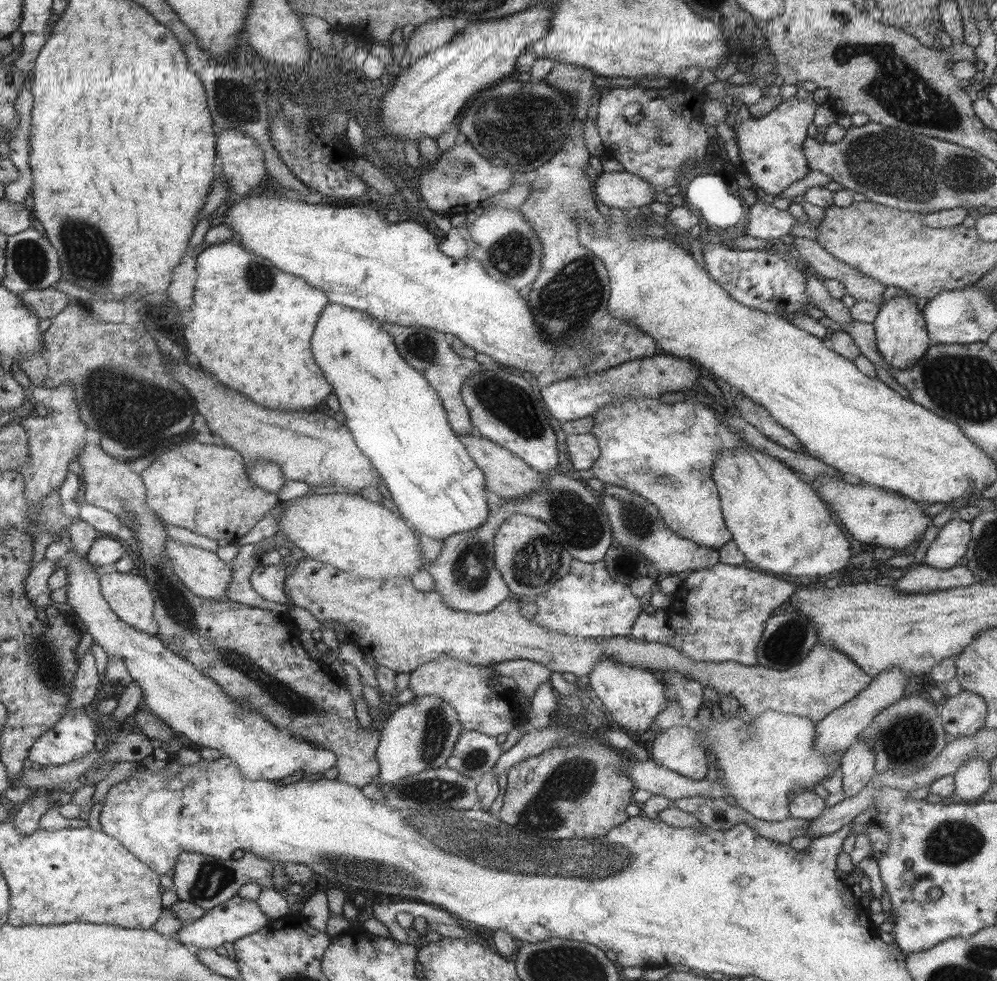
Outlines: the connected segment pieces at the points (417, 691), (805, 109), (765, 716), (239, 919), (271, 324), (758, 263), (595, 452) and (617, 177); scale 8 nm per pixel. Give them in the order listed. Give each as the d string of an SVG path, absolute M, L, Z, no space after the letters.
M439 657L420 664L409 674L409 690L417 697L438 696L457 713L462 730L475 730L496 737L507 734L520 722L522 707L515 694L499 686L495 670L485 665L469 664L455 657Z
M809 93L801 100L793 95L768 113L762 113L760 118L750 116L740 120L740 124L733 128L742 163L740 170L747 175L755 189L777 197L791 182L805 177L807 164L806 158L801 154L802 143L806 139L807 126L812 122L817 107L818 104Z
M766 710L761 716L751 718L751 723L745 725L739 717L725 718L711 721L707 726L699 726L694 716L687 724L688 727L697 727L699 734L703 735L703 746L710 750L717 760L717 768L723 770L723 780L728 784L731 796L743 810L746 810L753 818L773 822L785 820L789 816L789 798L795 792L805 789L813 789L816 784L828 777L835 769L841 767L841 755L825 755L815 751L814 730L816 725L808 718L783 714L778 711Z
M231 897L220 905L215 905L213 908L206 910L199 918L196 918L191 924L183 925L176 932L175 939L181 944L187 944L193 949L199 948L217 948L225 944L225 942L235 942L243 938L245 935L257 932L259 928L269 925L269 920L259 910L257 903L249 899Z
M236 241L211 245L197 256L196 281L192 305L188 310L191 320L183 330L188 354L193 354L201 368L219 376L223 384L243 392L249 400L273 410L300 411L316 409L316 405L331 392L321 370L315 366L309 352L309 338L317 324L319 312L327 304L325 294L305 280L283 274L270 261L255 256Z
M701 244L702 258L705 263L704 269L711 278L713 278L721 287L726 290L729 295L741 304L747 305L749 308L759 309L764 313L771 313L780 316L781 312L785 312L783 318L791 321L792 314L806 314L803 307L806 303L804 295L804 281L802 270L798 270L796 264L791 261L783 261L773 252L767 250L735 250L731 248L723 248L721 244Z
M589 433L566 435L565 450L574 470L587 470L599 456L599 447Z
M627 172L601 173L594 178L594 190L601 204L636 211L655 202L655 189L641 176Z

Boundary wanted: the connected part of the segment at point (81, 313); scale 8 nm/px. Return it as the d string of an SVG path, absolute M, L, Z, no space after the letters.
M71 297L69 299L69 304L65 307L63 312L60 312L54 319L51 320L52 325L47 332L44 332L44 341L42 342L42 351L40 355L33 355L28 359L22 360L18 363L18 368L26 373L28 378L31 380L32 386L43 386L51 388L59 388L66 384L66 382L72 382L74 384L75 400L77 405L79 405L79 413L81 413L81 418L83 422L87 425L89 430L95 430L99 432L100 445L103 447L105 452L110 453L111 456L117 458L137 458L137 463L140 459L153 452L155 448L161 449L163 447L163 438L173 438L173 436L179 436L181 432L185 432L191 424L191 418L195 414L195 408L192 402L192 398L189 398L187 391L179 386L176 380L173 380L167 373L167 364L164 360L161 360L161 356L157 356L157 348L155 348L155 342L151 338L151 333L148 332L145 327L145 323L142 320L132 323L130 325L115 324L110 322L102 321L101 319L96 319L94 314L89 310L87 304L84 304L77 297Z

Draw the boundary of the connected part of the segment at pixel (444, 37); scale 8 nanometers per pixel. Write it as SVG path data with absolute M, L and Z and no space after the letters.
M445 16L420 24L415 27L405 43L407 54L411 61L417 60L421 55L447 44L456 32L451 19Z

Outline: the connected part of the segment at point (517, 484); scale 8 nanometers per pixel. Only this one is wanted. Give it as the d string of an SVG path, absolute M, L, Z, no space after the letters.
M456 433L456 435L474 459L474 463L484 474L485 489L489 492L493 492L493 494L506 501L507 499L516 499L528 495L529 492L542 487L541 474L506 448L487 440L479 434L459 435Z

